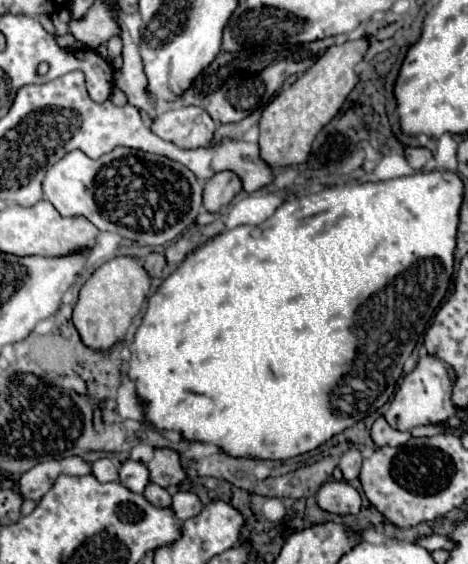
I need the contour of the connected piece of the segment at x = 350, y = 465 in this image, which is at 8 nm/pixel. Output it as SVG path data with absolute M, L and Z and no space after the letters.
M350 448L342 458L340 458L340 470L344 474L344 478L350 482L350 480L356 480L358 474L360 474L360 468L362 468L362 456L356 448Z

